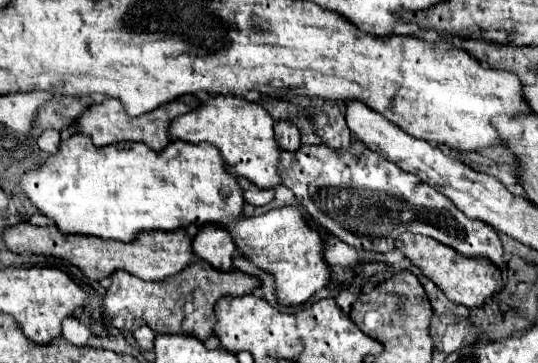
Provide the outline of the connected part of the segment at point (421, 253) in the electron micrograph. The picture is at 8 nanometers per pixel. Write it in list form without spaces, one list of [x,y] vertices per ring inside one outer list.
[[[405,232],[395,240],[395,246],[417,268],[421,268],[421,272],[427,278],[431,278],[445,292],[445,296],[455,304],[463,304],[467,308],[479,308],[479,306],[485,304],[487,298],[495,296],[505,286],[505,276],[503,276],[501,268],[487,262],[485,258],[465,258],[469,262],[455,262],[455,260],[459,260],[457,256],[461,256],[461,254],[455,254],[455,250],[451,250],[449,246],[443,246],[441,242],[435,242],[433,238]]]

